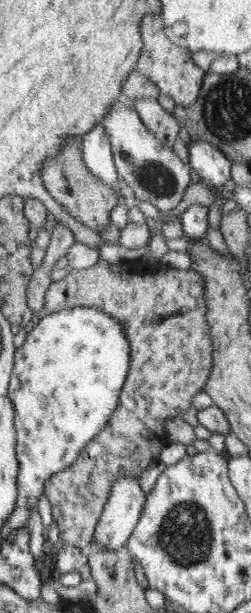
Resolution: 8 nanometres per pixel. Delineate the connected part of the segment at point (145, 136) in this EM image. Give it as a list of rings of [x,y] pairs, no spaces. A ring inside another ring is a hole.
[[[113,105],[100,122],[111,142],[117,174],[133,190],[137,202],[151,202],[163,213],[173,210],[191,184],[190,168],[171,148],[167,148],[149,132],[133,106],[124,108]]]

